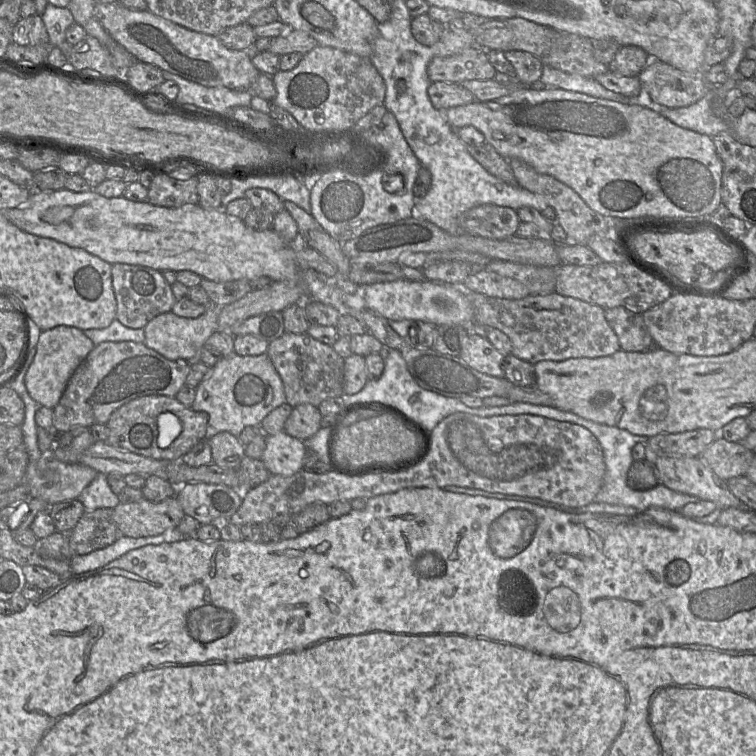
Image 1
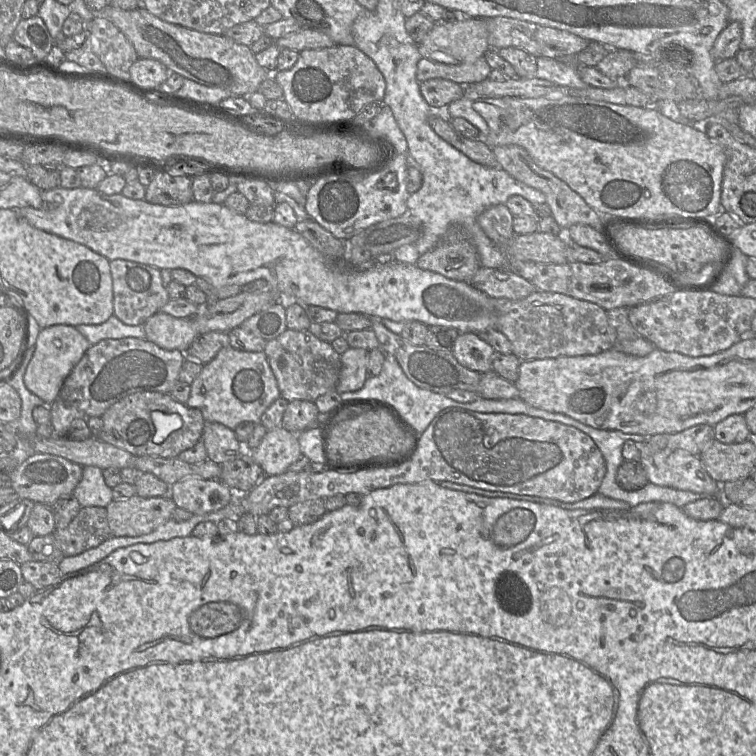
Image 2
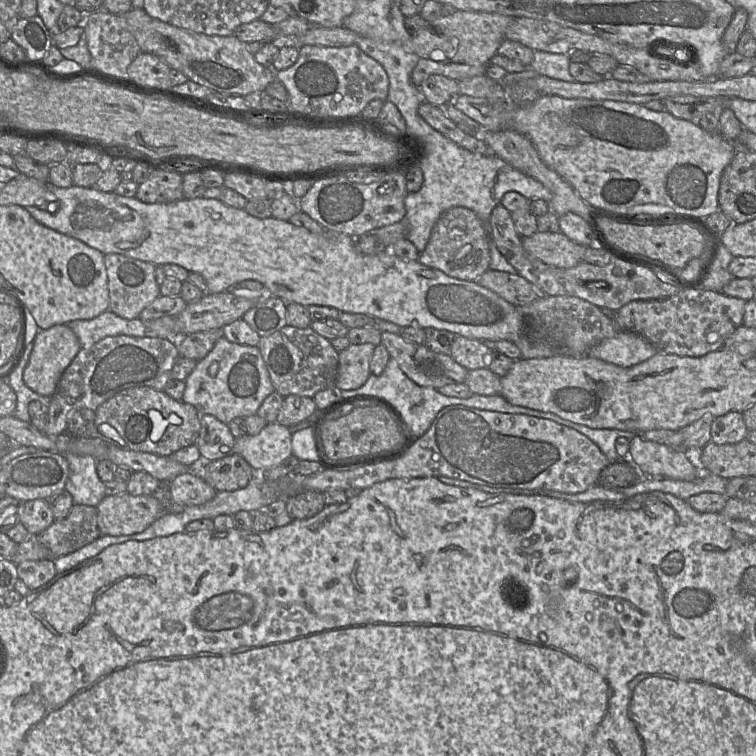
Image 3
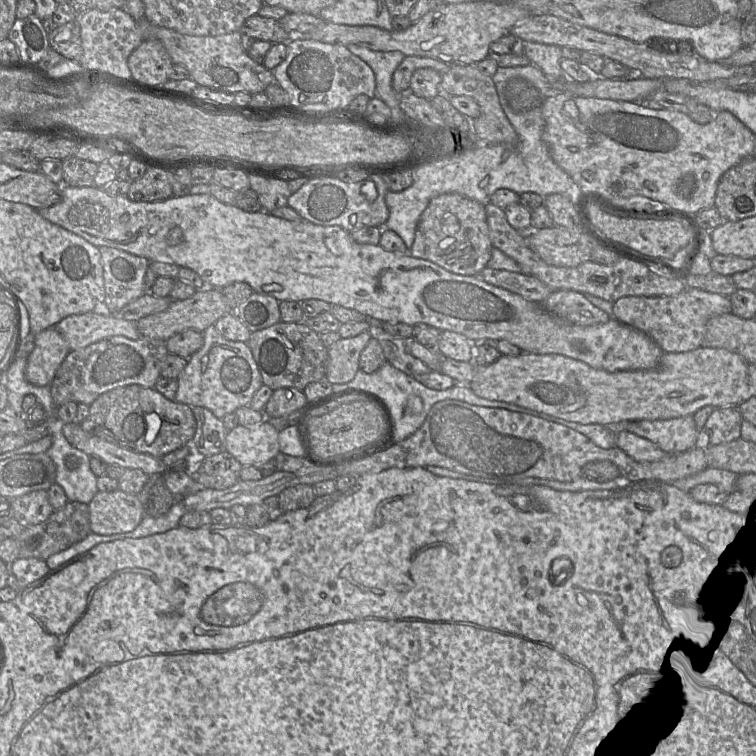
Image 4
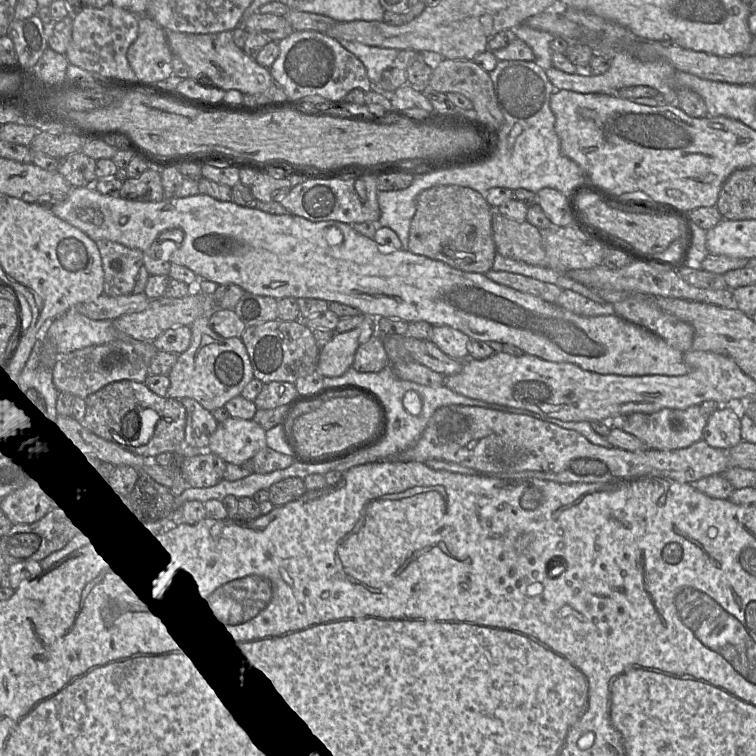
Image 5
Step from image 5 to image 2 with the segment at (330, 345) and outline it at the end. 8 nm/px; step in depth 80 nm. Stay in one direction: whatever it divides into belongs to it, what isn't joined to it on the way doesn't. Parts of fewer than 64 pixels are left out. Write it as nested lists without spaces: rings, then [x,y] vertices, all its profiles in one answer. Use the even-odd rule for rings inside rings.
[[[349,348],[341,357],[341,371],[336,391],[339,394],[360,390],[368,378],[369,351]]]

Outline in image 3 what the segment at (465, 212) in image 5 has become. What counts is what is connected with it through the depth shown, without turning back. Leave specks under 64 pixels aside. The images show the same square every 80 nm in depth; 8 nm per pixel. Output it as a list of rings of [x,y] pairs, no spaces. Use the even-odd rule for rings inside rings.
[[[453,207],[445,211],[434,225],[426,248],[419,254],[418,261],[446,275],[466,281],[476,281],[489,269],[490,237],[487,227],[477,215],[465,207]]]

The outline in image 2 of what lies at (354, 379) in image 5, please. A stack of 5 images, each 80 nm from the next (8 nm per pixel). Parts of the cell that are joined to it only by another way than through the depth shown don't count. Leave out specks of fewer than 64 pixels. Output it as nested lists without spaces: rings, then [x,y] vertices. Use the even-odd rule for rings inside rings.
[[[386,354],[382,370],[378,376],[368,376],[364,386],[360,390],[342,393],[341,398],[344,402],[357,400],[381,400],[383,402],[390,403],[398,410],[403,418],[405,418],[421,433],[428,428],[432,420],[442,410],[449,407],[467,409],[455,400],[452,400],[442,394],[422,389],[415,385],[408,379],[397,359],[391,354]]]

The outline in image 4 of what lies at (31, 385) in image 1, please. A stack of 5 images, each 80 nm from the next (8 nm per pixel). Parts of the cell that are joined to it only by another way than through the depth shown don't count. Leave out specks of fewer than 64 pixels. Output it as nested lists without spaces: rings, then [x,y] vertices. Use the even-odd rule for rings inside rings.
[[[55,328],[41,331],[34,338],[34,348],[25,368],[25,379],[34,386],[50,386],[69,352],[67,342]]]

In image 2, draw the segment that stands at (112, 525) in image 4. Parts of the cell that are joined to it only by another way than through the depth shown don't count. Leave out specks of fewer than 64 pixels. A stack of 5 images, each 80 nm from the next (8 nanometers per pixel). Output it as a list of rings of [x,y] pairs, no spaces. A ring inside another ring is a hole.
[[[135,495],[124,500],[113,500],[106,507],[111,536],[149,534],[171,519],[176,508],[169,495],[153,498]]]

